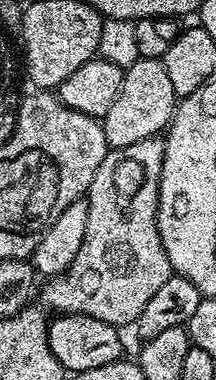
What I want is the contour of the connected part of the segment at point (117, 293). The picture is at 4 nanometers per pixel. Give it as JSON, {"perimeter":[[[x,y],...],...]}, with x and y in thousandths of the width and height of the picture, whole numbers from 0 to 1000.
{"perimeter":[[[718,358],[648,368],[648,379],[593,379],[514,392],[481,411],[481,432],[444,442],[407,513],[407,589],[389,642],[352,663],[352,684],[296,721],[236,729],[194,763],[194,795],[273,826],[403,826],[551,863],[634,850],[667,800],[796,729],[787,687],[759,663],[759,642],[731,608],[731,487],[759,421],[764,371]]]}

